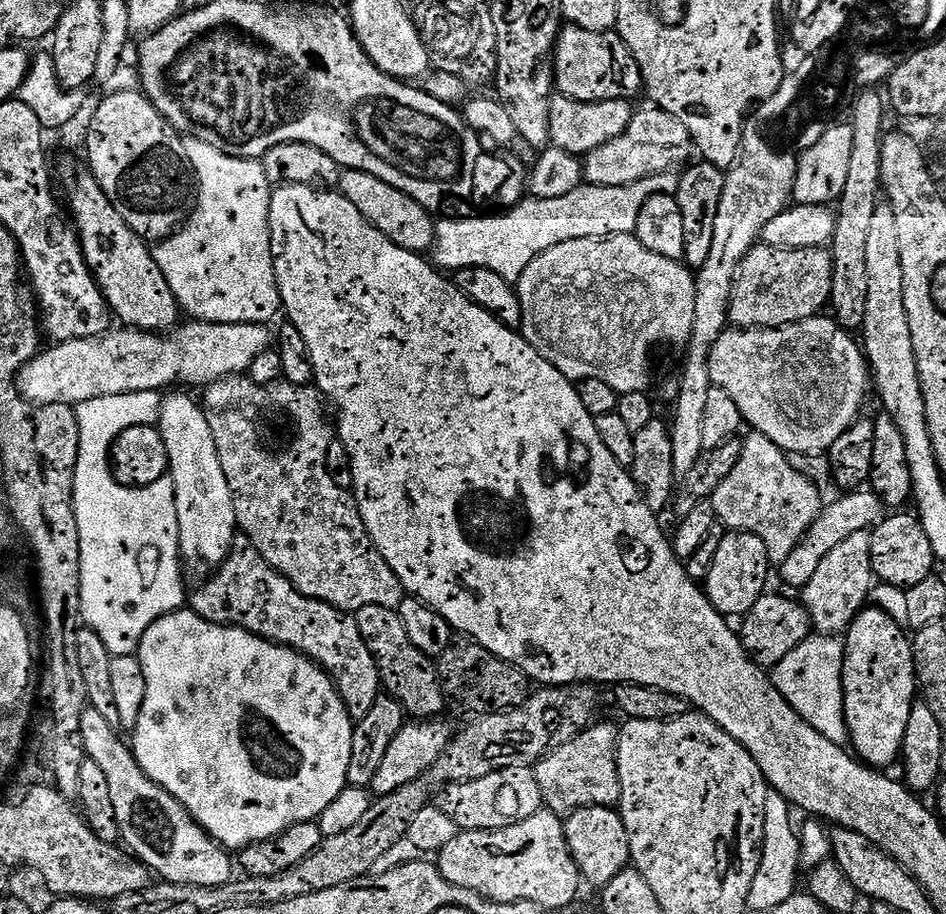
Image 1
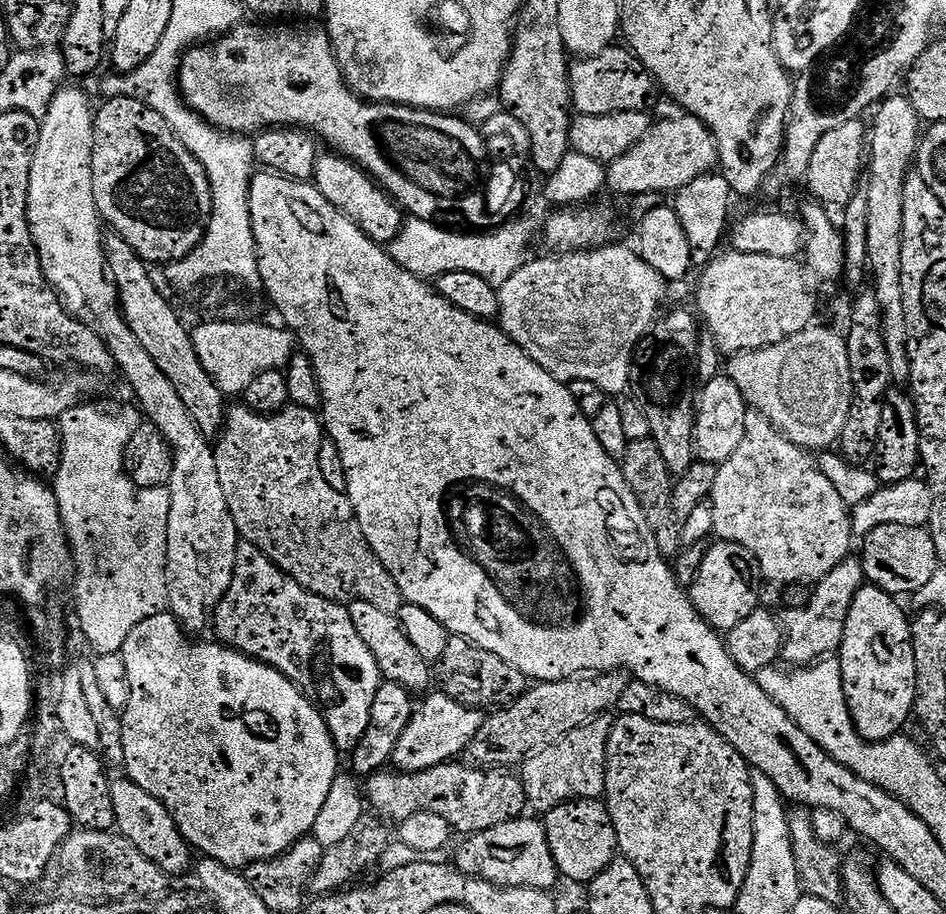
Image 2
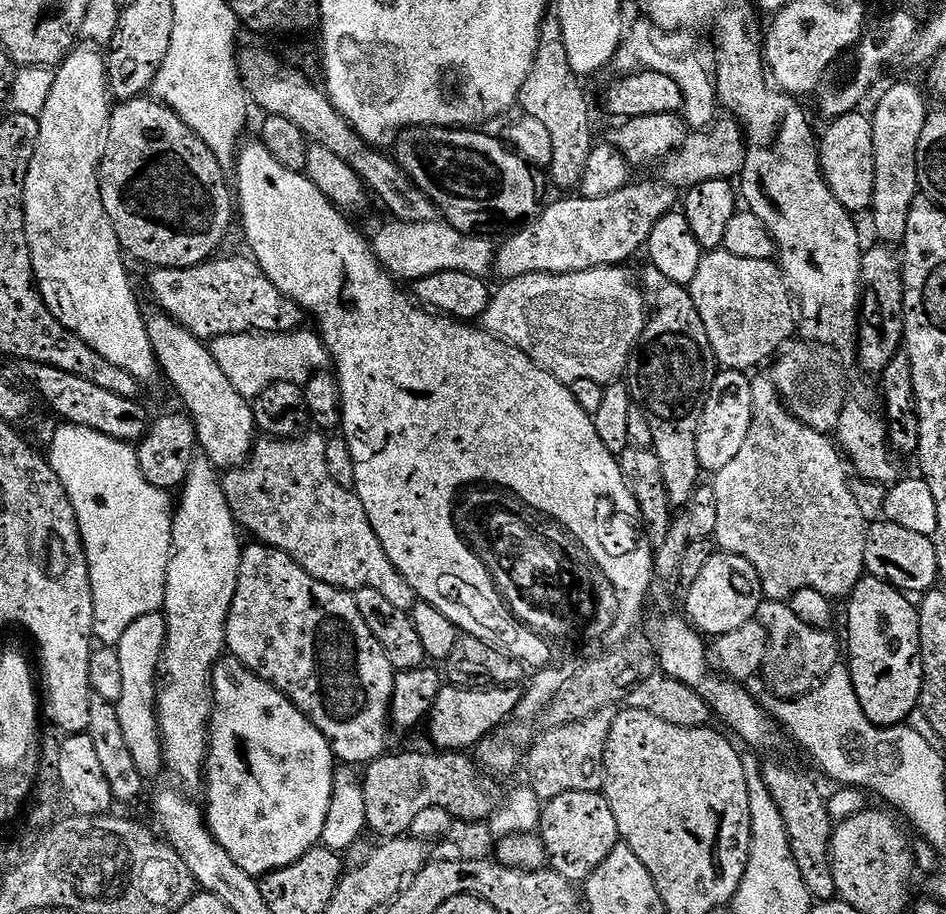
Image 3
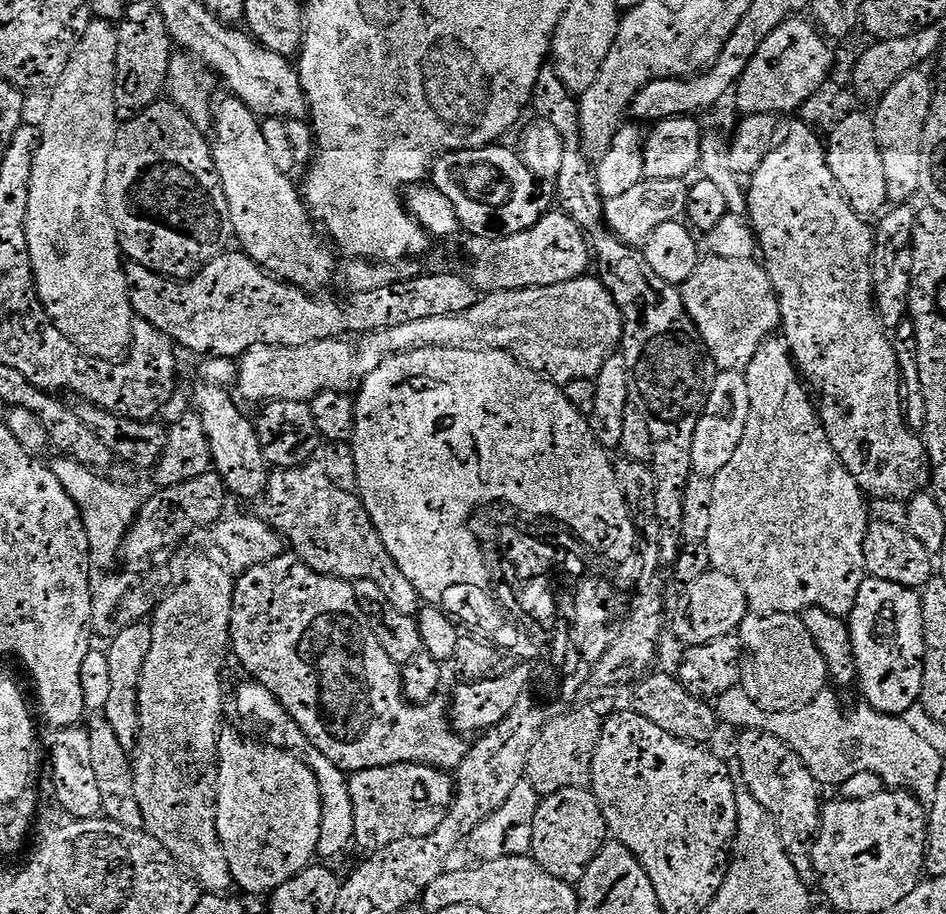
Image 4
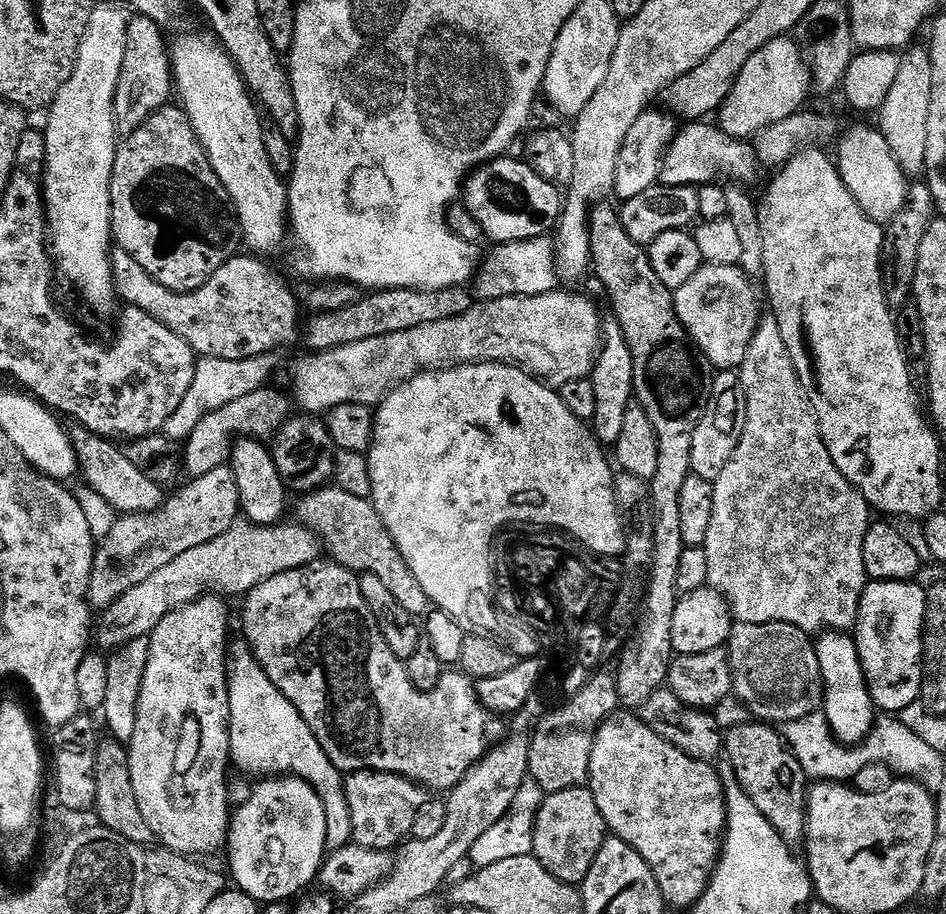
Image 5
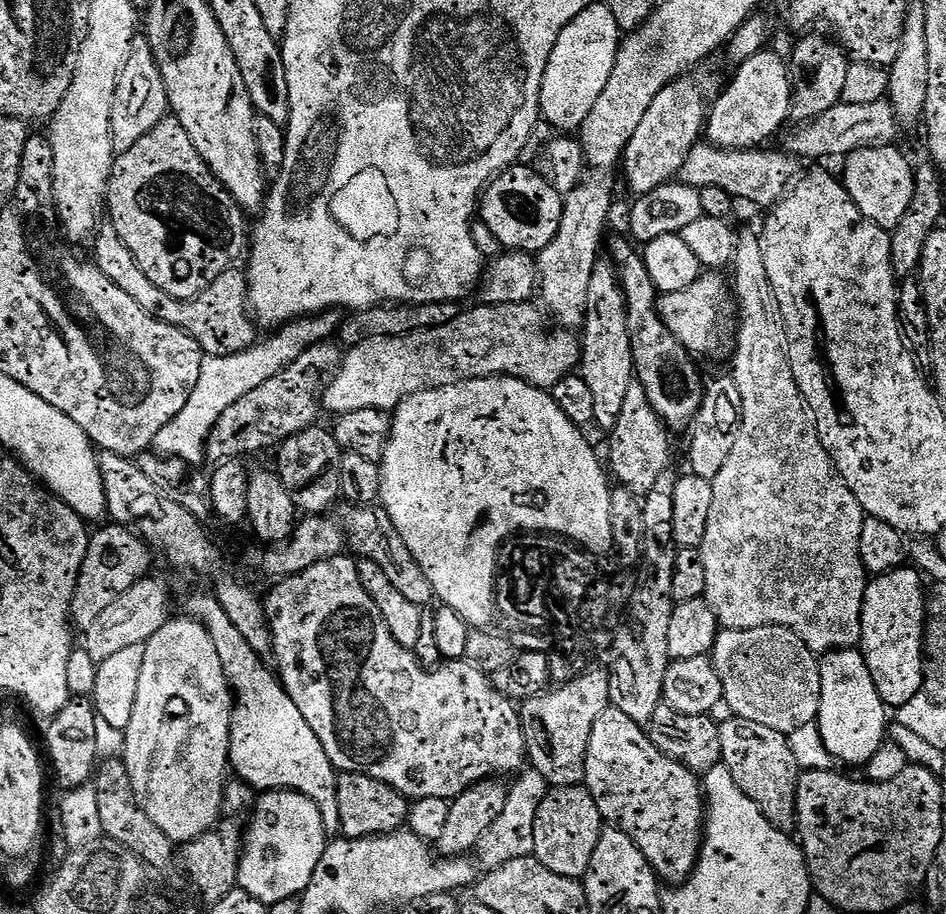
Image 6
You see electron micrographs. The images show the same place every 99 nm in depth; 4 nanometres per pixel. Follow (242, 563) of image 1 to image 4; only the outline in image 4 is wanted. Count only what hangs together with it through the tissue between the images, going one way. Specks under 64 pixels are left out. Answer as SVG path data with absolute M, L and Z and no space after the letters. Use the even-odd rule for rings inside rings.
M285 554L239 573L235 586L236 589L232 595L232 613L230 614L231 655L234 660L236 656L237 662L252 675L249 677L255 683L266 686L266 690L270 690L270 694L274 694L274 698L278 698L280 705L287 710L295 724L304 731L312 745L322 754L326 754L326 758L330 758L330 762L334 762L334 766L338 766L345 774L361 772L367 768L381 768L391 764L428 764L432 768L441 770L458 768L463 756L469 750L469 745L466 741L464 742L465 737L450 726L450 712L445 701L443 704L440 698L433 698L424 704L412 704L405 700L400 681L400 665L392 661L390 654L386 654L386 650L382 650L382 646L378 646L378 638L374 638L368 625L368 619L365 618L358 606L355 587L349 581L340 580L336 576L318 574L313 568L297 560L295 555Z

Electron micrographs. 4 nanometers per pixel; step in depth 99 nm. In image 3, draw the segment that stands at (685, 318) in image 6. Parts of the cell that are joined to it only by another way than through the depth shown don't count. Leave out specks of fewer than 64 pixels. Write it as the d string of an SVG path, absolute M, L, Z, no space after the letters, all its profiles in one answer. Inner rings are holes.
M723 250L709 251L700 257L698 274L694 274L690 291L698 318L706 326L715 363L721 369L749 370L763 360L771 361L785 347L783 344L792 332L794 336L797 331L794 297L784 273L772 260L738 258Z

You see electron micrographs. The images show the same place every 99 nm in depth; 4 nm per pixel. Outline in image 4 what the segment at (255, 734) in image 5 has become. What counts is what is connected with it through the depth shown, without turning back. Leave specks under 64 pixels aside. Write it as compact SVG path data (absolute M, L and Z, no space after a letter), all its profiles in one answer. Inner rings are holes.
M255 682L247 683L236 692L237 714L244 716L247 712L252 712L253 722L261 724L272 735L271 743L283 746L289 753L299 754L318 778L318 790L322 798L322 826L316 847L317 857L336 856L339 852L346 851L348 844L350 848L354 840L354 802L350 802L348 776L338 766L334 766L334 762L330 762L326 754L322 754L312 745L304 731L295 724L287 710L280 705L278 698L274 698L274 694L266 690L266 686ZM280 744L285 744L285 746Z

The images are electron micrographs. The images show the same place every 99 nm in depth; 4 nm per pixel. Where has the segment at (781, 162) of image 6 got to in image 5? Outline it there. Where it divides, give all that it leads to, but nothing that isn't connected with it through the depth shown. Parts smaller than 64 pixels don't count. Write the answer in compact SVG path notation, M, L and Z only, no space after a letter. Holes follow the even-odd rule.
M692 122L684 126L688 128L681 127L677 131L676 139L671 143L674 150L668 150L668 155L664 157L663 183L703 186L733 180L736 184L748 184L755 178L760 164L756 161L751 143L726 134L715 123L708 123L712 122Z

